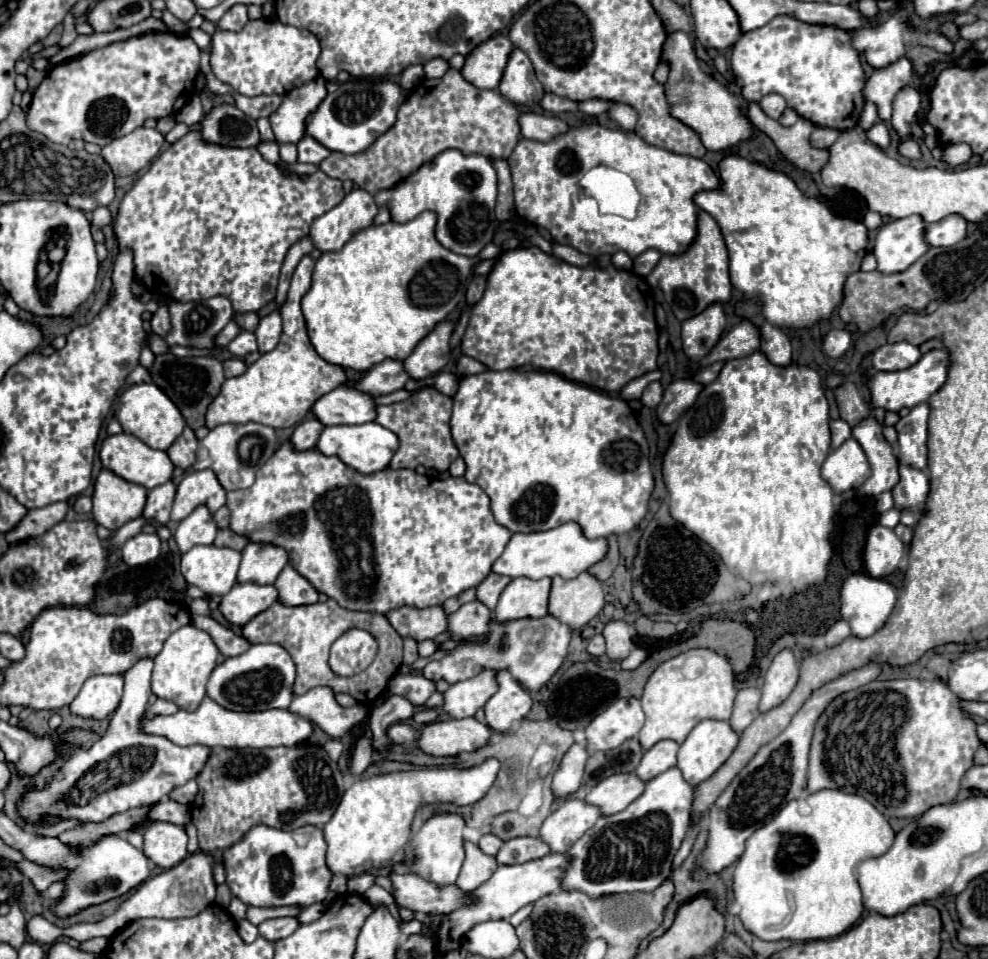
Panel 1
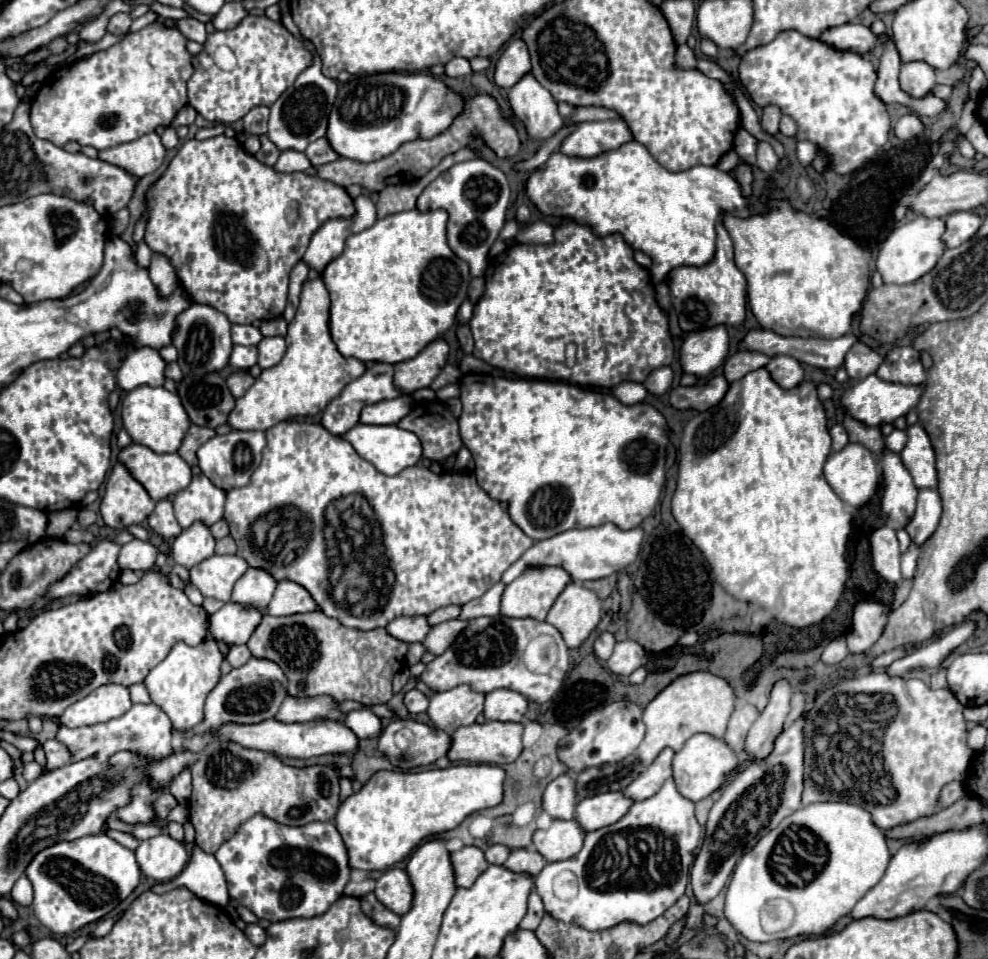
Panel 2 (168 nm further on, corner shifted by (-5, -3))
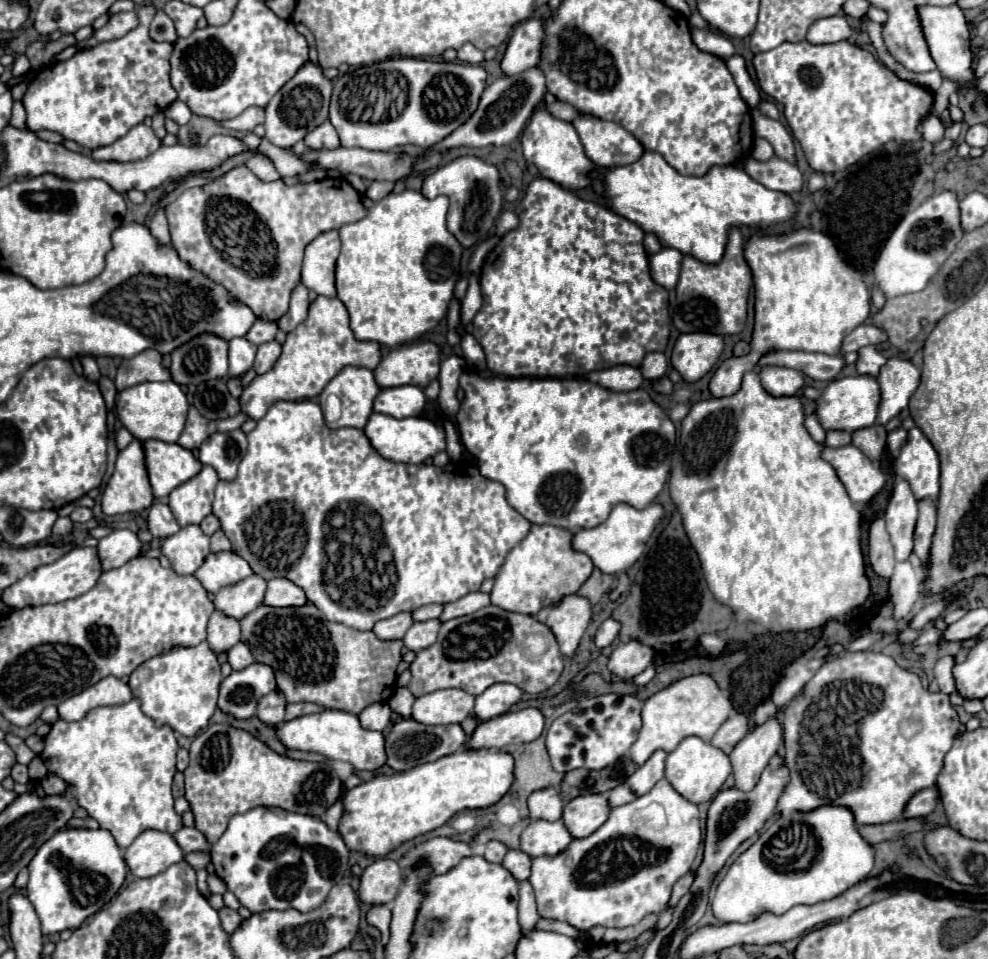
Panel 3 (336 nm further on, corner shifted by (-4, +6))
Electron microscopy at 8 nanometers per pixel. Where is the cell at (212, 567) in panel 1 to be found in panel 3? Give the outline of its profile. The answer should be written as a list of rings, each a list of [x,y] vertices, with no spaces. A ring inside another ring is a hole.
[[[233,551],[211,553],[195,573],[195,577],[201,581],[201,585],[209,593],[217,593],[221,587],[239,583],[241,579],[247,579],[249,575],[253,575],[249,563],[237,557],[237,553]]]

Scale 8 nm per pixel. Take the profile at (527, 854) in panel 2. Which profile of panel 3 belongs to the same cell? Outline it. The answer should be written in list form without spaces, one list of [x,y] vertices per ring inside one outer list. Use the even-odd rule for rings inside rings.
[[[507,851],[501,863],[517,881],[525,881],[531,873],[531,857],[521,851]]]

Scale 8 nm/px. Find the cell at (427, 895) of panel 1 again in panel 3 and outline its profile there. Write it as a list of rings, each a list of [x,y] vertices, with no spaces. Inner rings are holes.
[[[377,859],[367,865],[359,877],[359,901],[367,905],[387,905],[399,893],[403,883],[403,869],[397,861]]]

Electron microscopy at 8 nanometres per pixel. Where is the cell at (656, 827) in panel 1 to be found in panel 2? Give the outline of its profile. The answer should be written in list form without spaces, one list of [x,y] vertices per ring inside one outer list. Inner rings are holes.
[[[668,778],[654,796],[634,802],[624,818],[606,828],[588,832],[586,842],[576,856],[546,864],[542,874],[536,876],[536,892],[540,894],[546,912],[564,922],[574,918],[586,930],[606,930],[624,920],[648,924],[684,894],[694,860],[692,852],[700,846],[700,836],[702,828],[694,816],[694,802],[678,792],[674,778]]]

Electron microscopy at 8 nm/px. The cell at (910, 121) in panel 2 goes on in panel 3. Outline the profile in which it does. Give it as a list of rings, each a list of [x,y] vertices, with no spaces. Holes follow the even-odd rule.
[[[929,115],[923,123],[921,123],[921,133],[923,137],[929,141],[929,143],[939,143],[943,139],[943,133],[945,133],[945,127],[941,125],[941,121],[935,117],[935,115]]]

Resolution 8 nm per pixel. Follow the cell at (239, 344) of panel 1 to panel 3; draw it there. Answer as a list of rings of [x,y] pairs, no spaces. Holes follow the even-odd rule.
[[[247,339],[229,341],[229,377],[243,377],[255,361],[257,347]]]

